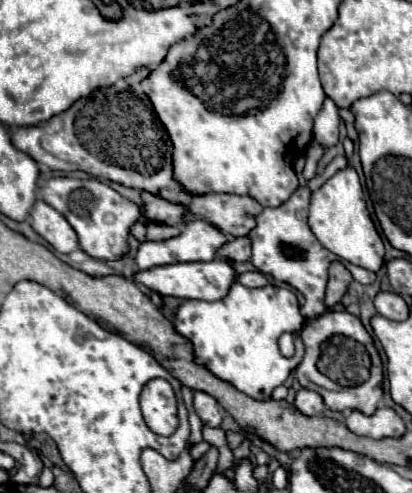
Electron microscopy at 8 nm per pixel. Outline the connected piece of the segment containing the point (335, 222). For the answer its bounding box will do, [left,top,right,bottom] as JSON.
[309,167,385,271]

